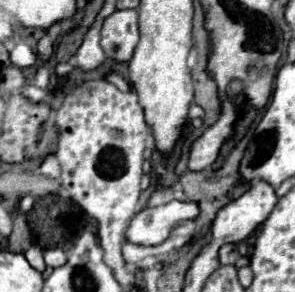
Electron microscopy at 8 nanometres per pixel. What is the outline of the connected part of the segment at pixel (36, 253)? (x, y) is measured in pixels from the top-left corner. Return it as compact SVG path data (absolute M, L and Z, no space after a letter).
M30 246L30 248L24 252L24 256L28 258L28 262L30 262L36 270L40 270L40 272L46 270L46 264L44 264L44 260L42 260L42 248Z

